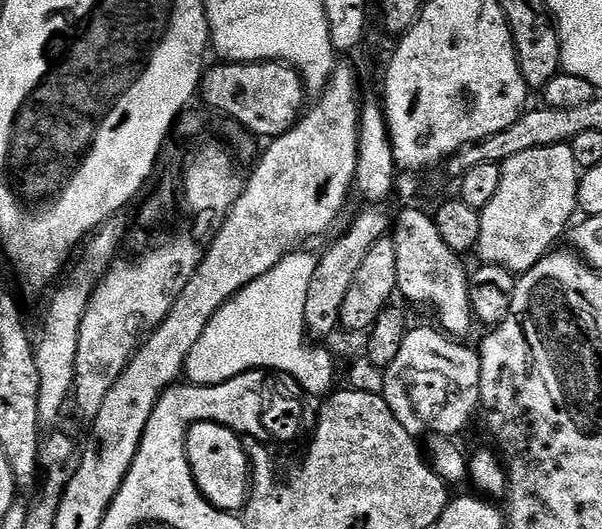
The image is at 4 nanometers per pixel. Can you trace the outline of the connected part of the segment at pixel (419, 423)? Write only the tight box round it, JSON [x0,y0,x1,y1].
[381,326,481,437]

